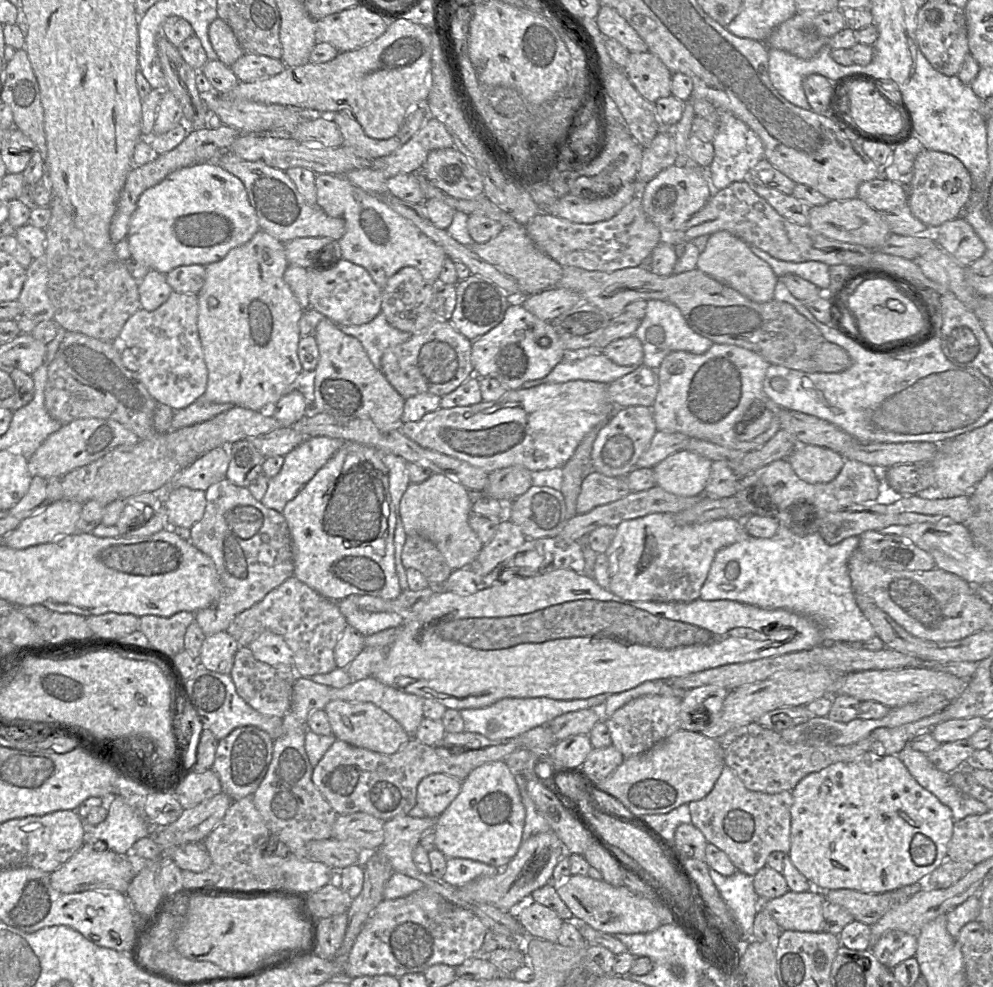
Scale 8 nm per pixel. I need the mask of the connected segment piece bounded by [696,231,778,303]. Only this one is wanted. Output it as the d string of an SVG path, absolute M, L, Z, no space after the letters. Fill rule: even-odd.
M717 231L708 237L705 249L698 256L696 268L754 302L774 299L778 277L765 261L751 252L749 244L728 231Z

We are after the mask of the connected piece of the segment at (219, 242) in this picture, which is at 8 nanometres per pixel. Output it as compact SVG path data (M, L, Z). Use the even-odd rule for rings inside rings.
M204 162L176 170L145 190L131 215L125 239L131 258L165 275L179 266L206 266L217 262L233 248L248 242L258 230L257 215L243 183L218 163Z

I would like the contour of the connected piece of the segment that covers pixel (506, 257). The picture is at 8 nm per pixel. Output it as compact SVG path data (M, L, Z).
M525 226L505 227L488 242L466 246L486 262L494 265L511 276L521 288L521 295L531 295L555 286L561 276L563 267L542 252L529 238Z

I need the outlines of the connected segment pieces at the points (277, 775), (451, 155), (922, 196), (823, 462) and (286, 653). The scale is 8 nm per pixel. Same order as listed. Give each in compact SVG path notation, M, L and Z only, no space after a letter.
M289 711L282 718L282 735L274 741L272 759L268 770L257 790L253 793L253 802L270 832L279 841L283 842L298 858L309 858L306 845L311 840L324 840L332 838L332 829L338 814L323 797L312 781L313 767L311 766L305 750L305 723L298 720Z
M455 147L433 150L420 172L436 188L456 199L483 195L483 179L471 161Z
M925 149L916 157L915 162L914 162L912 181L910 182L909 186L905 186L905 188L907 189L908 206L911 210L912 214L916 218L918 218L920 221L922 221L924 224L926 224L930 229L936 229L939 226L941 226L943 223L953 220L953 219L956 219L957 217L962 215L963 209L964 209L965 205L967 204L967 202L970 198L971 192L972 192L972 178L971 178L969 171L963 165L963 163L959 159L954 157L953 155L950 155L950 154L944 153L944 152Z
M810 444L797 446L787 459L795 474L807 483L832 481L845 462L839 453Z
M265 631L249 645L256 660L269 665L293 666L292 652L285 640L277 634Z

